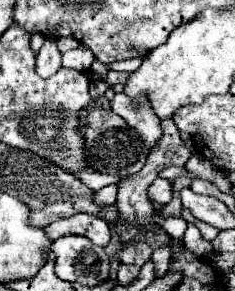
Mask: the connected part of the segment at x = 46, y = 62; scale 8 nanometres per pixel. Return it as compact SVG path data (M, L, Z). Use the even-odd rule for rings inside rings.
M46 37L42 49L38 51L38 57L36 57L36 71L38 71L38 75L44 77L44 79L50 77L52 73L56 73L62 67L60 61L62 61L62 55L60 55L60 51L56 47L56 39Z

